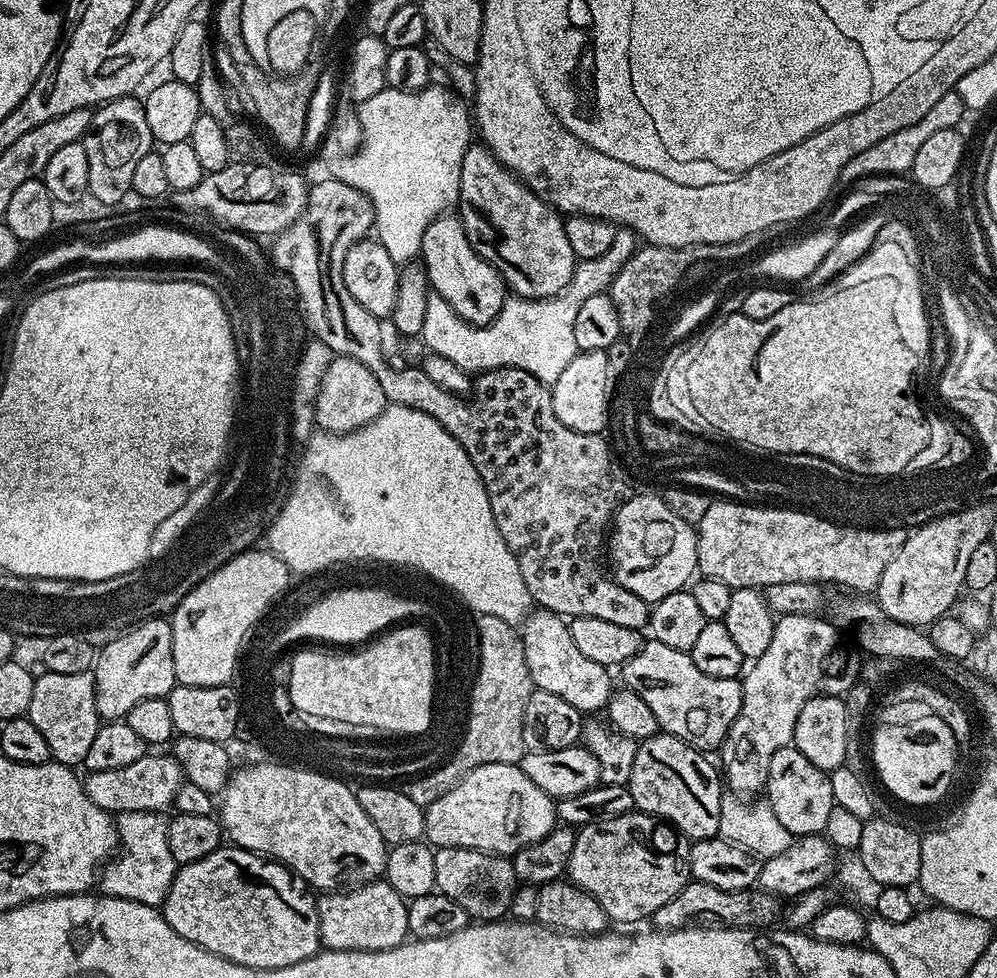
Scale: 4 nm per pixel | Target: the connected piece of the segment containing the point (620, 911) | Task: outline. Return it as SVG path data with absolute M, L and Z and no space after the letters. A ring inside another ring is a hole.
M633 810L606 818L598 822L583 825L576 833L574 850L570 853L567 879L577 884L586 894L590 894L606 910L609 921L620 924L636 924L639 920L647 921L656 913L658 906L666 906L682 886L690 883L688 861L683 855L675 856L672 852L655 852L652 849L653 817L647 812Z

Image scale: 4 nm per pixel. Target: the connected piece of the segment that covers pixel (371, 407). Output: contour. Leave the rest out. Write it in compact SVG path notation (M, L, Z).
M336 356L321 378L316 398L315 423L325 432L356 432L362 426L374 422L378 414L389 405L378 378L362 362L349 356Z

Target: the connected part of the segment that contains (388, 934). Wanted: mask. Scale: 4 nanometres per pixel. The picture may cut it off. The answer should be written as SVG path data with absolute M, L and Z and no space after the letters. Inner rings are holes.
M381 878L371 884L349 887L347 890L328 890L316 901L320 942L327 951L362 950L377 952L397 948L409 939L406 914L408 906L400 896Z

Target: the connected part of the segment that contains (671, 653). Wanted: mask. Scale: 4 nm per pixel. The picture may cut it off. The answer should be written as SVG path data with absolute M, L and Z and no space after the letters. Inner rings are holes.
M649 639L632 658L619 669L623 687L628 688L650 710L667 735L676 736L692 748L701 750L719 749L720 743L726 738L734 718L738 718L738 710L742 706L743 683L737 678L710 678L710 674L702 674L698 666L694 666L691 655L682 650L674 650L674 646L662 646L662 642Z

